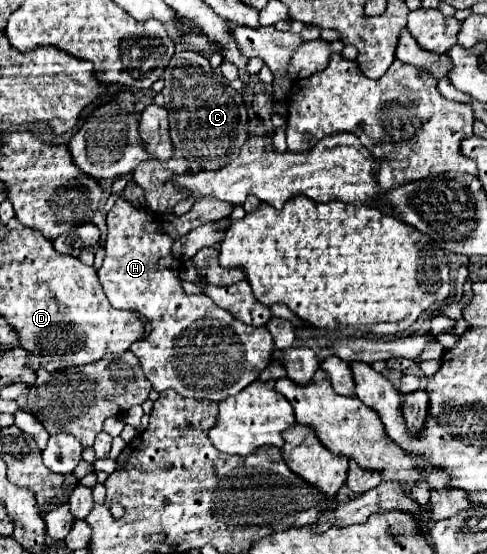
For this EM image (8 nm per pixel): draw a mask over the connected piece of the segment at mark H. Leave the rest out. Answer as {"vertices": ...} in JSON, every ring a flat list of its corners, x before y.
{"vertices":[[116,199,108,217,108,239,106,239,106,257,104,265,98,271,100,283,112,307,132,309,142,313,150,323,152,331,146,339,134,343,130,351,138,357,142,371,152,383,154,391,174,389,182,397,204,397,210,401,224,401,230,395,236,395,250,383,254,383,264,367,270,363,274,341,266,327,250,327,234,319,226,309,218,307,206,295,186,295,180,281,180,261,172,257,172,239,162,233,160,221,150,209,138,209,124,199]]}

